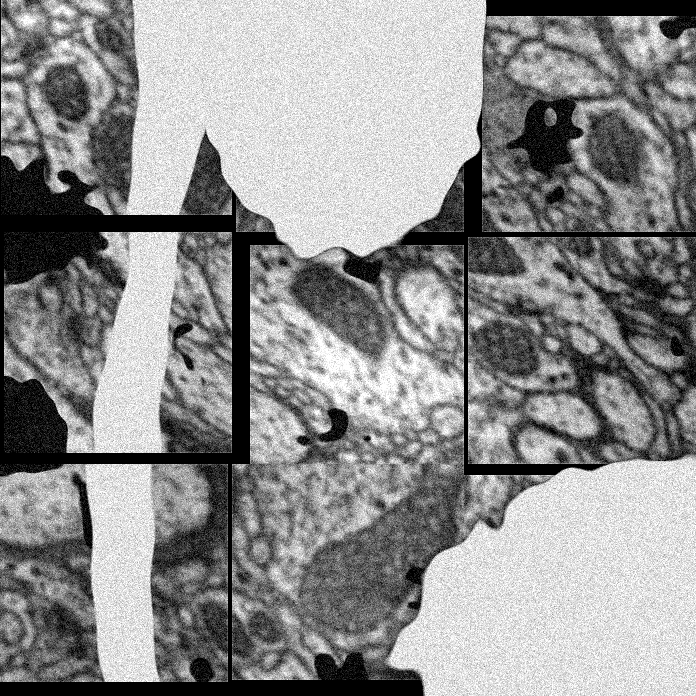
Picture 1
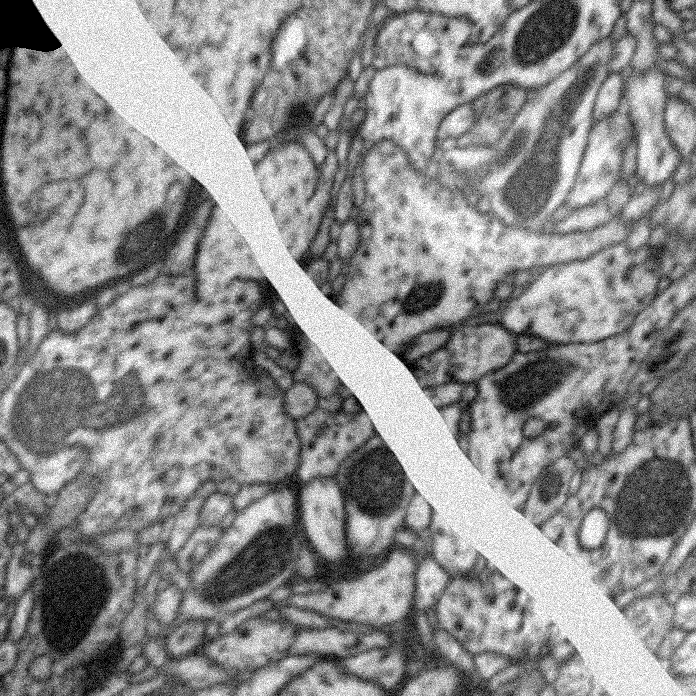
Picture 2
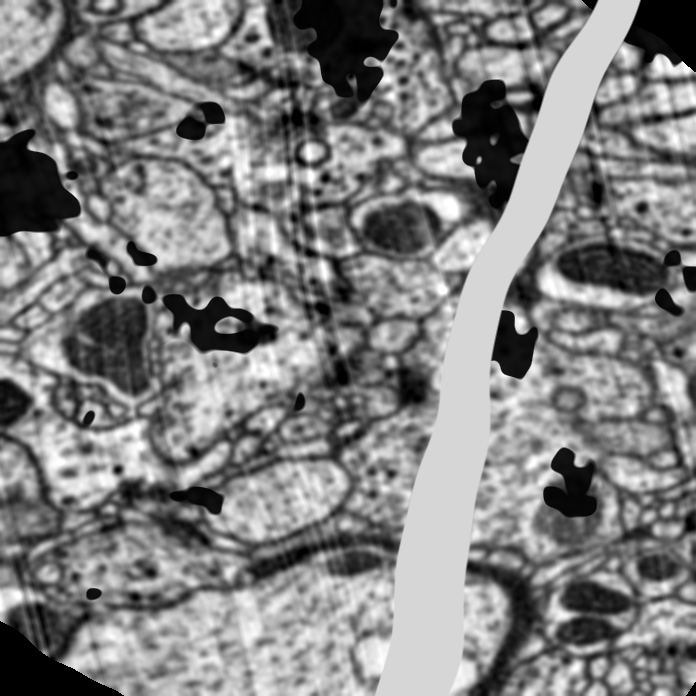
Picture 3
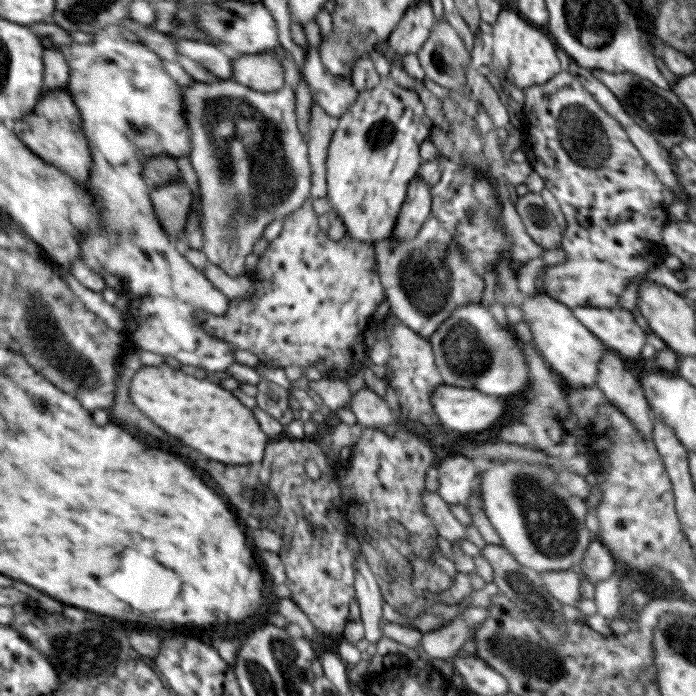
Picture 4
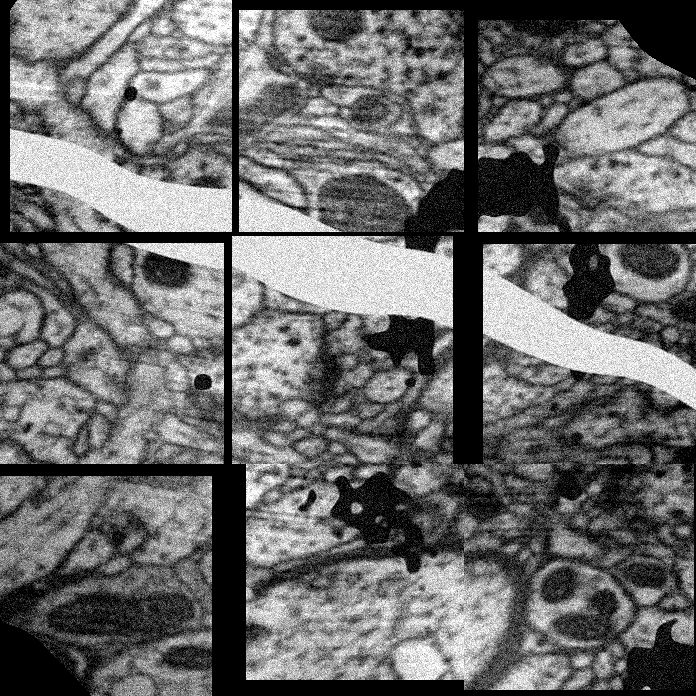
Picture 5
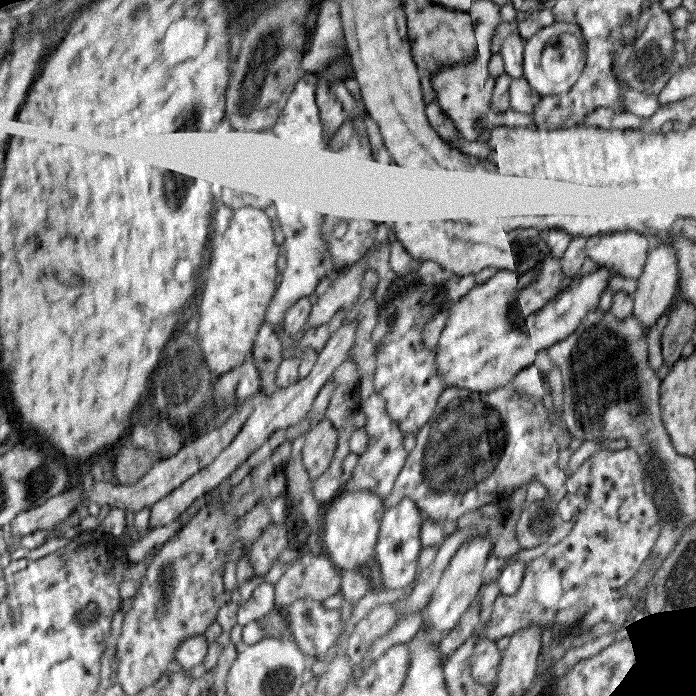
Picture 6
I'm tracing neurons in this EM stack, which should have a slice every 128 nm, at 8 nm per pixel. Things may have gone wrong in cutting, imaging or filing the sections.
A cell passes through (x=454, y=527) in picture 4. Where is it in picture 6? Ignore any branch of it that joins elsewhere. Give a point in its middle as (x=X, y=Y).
(x=262, y=554)

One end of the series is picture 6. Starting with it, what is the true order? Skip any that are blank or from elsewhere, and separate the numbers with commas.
6, 5, 4, 3, 2, 1

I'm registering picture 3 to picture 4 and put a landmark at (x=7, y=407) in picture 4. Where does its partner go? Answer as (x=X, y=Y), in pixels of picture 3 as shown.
(x=184, y=642)

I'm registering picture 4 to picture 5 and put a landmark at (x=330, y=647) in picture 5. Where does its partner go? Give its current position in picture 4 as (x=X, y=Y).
(x=113, y=504)

